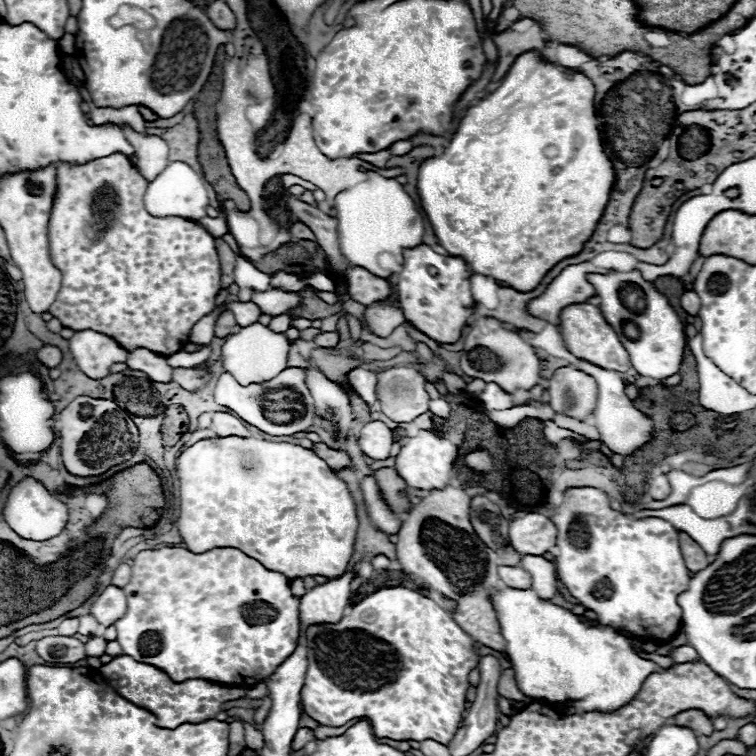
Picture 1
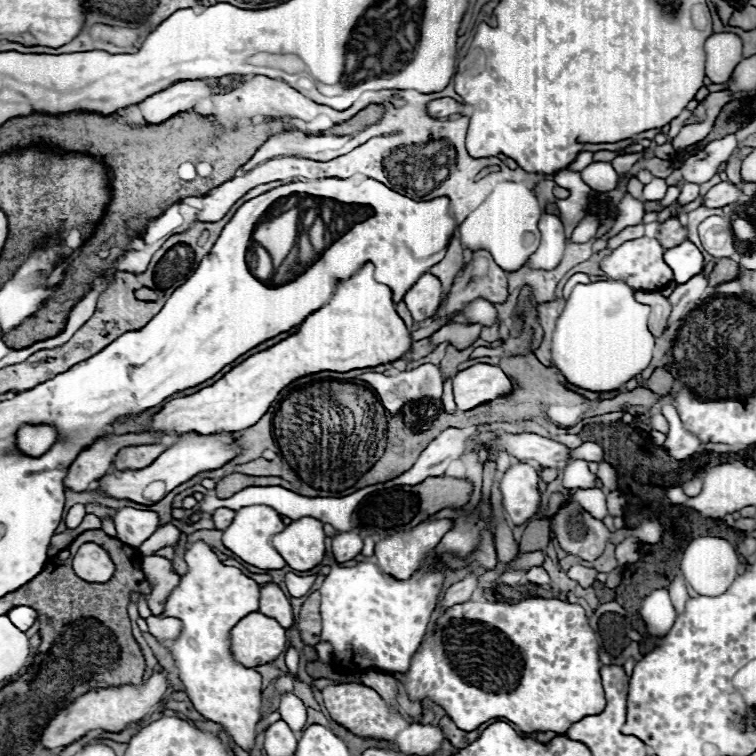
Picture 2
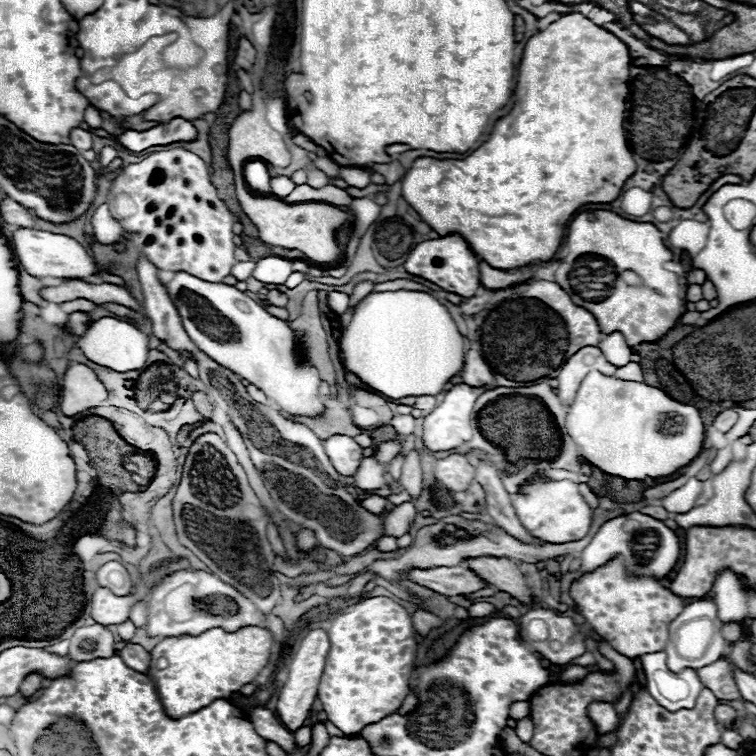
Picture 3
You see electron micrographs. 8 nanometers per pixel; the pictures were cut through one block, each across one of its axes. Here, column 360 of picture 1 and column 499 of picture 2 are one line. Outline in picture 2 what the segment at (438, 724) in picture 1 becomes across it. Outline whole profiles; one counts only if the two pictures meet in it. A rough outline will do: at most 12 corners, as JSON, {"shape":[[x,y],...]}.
{"shape":[[580,604],[446,608],[392,675],[464,732],[606,706]]}

